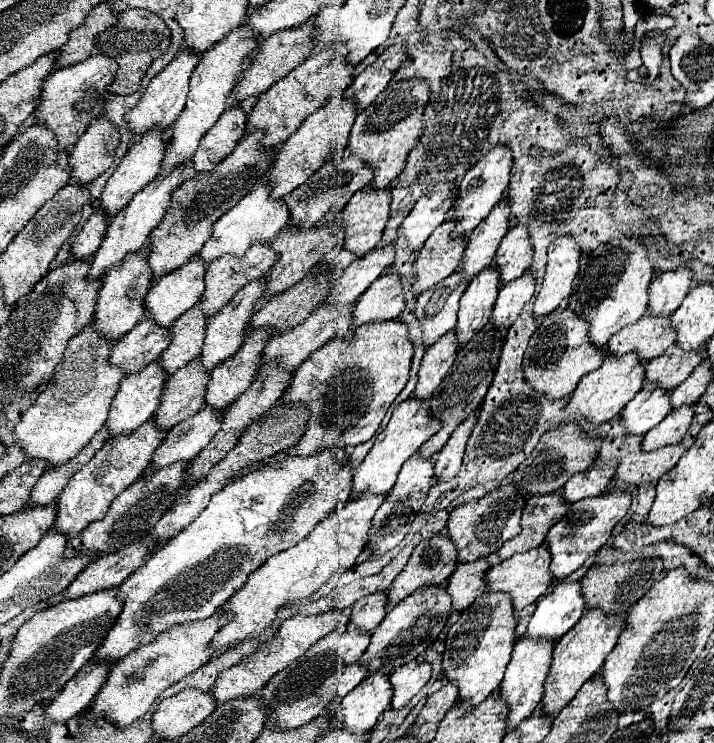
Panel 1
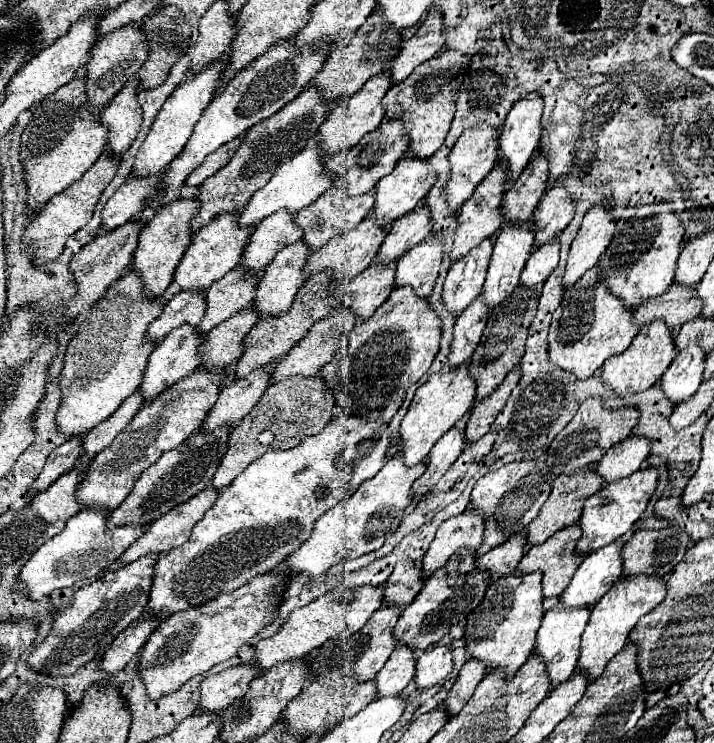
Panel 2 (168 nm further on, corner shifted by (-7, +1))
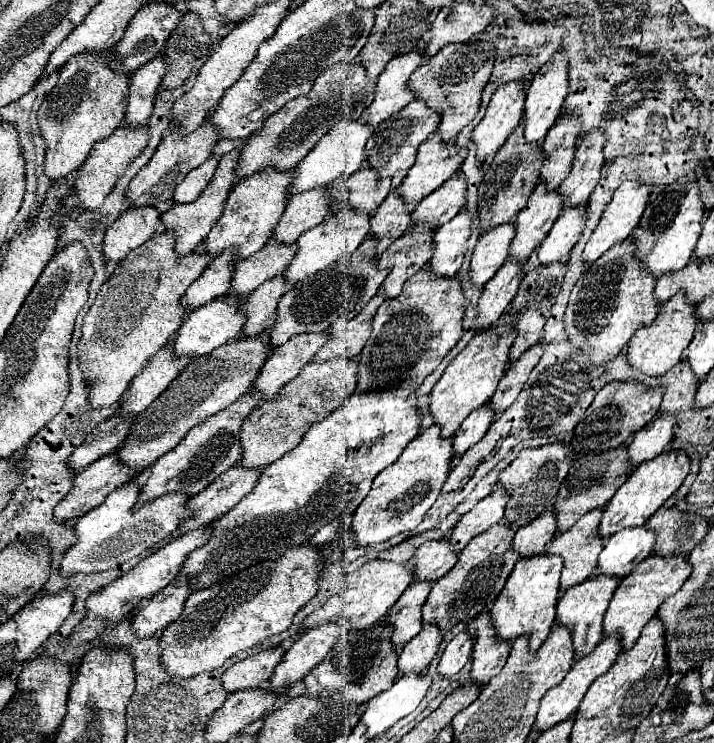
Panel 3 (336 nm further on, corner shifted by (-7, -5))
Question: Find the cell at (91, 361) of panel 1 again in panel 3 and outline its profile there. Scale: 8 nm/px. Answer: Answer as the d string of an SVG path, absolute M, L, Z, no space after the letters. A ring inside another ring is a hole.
M160 229L148 239L148 243L128 253L128 257L120 261L104 281L84 319L78 357L86 379L92 381L92 407L108 407L116 403L138 371L168 343L168 339L172 339L172 335L178 333L184 321L186 309L180 299L190 283L210 265L212 257L200 253L200 249L192 251L188 257L180 257L174 249L174 241L176 237L172 237L172 233Z

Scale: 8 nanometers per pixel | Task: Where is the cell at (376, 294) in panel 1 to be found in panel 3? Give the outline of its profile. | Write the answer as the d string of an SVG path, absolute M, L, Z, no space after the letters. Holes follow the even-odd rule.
M462 209L454 219L444 223L434 235L434 253L428 267L444 277L454 277L468 251L472 233L472 215Z

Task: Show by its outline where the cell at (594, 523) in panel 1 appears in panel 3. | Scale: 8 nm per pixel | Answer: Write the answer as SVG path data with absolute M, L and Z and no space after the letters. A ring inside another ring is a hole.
M668 451L650 461L640 463L638 469L632 473L632 477L628 477L628 481L616 491L616 495L604 507L600 537L606 539L626 527L644 525L652 517L652 513L656 513L656 509L662 507L664 501L682 485L688 473L690 473L690 457L684 451Z

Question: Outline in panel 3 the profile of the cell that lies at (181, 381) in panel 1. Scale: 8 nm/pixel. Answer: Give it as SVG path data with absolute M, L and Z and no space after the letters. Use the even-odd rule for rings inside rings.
M284 275L274 277L272 281L260 285L256 293L250 293L248 301L244 301L242 311L248 315L246 325L242 327L244 335L256 335L264 329L272 327L276 323L276 307L280 297L290 291L288 285L284 285Z

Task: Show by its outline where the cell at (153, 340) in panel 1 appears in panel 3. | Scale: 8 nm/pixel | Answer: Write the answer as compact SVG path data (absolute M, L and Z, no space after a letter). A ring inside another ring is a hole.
M220 253L220 257L216 257L216 261L212 261L204 269L204 273L188 287L188 293L182 299L182 303L188 307L188 311L202 307L202 305L210 303L212 299L228 293L228 285L232 281L232 269L236 265L232 265L230 257L226 257L226 255L228 253Z

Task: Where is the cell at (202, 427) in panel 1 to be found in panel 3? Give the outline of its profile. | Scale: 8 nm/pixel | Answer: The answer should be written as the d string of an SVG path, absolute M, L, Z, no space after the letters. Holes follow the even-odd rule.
M300 333L286 341L284 345L276 347L270 357L266 359L260 375L254 381L254 389L264 393L264 399L270 401L276 397L276 393L292 381L296 375L300 375L302 367L310 363L316 355L316 351L328 341L330 333Z

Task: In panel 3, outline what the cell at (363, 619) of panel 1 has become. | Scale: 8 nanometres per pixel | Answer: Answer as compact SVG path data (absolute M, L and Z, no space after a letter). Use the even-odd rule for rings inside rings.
M442 537L420 545L410 563L414 565L414 575L418 579L438 581L456 565L458 555L460 553L452 553L452 545L448 545L448 539Z

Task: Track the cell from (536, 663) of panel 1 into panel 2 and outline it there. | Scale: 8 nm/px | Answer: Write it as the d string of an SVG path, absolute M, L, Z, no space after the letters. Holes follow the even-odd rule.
M556 603L550 611L546 611L542 625L536 633L536 647L534 647L534 655L538 655L546 669L548 669L548 679L550 679L550 691L554 691L560 683L564 683L564 679L572 677L574 669L576 669L576 659L578 659L578 647L580 647L580 635L588 623L590 617L590 609L588 607L560 607L560 603Z

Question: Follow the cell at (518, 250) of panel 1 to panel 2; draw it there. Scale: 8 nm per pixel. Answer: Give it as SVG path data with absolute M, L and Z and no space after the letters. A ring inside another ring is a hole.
M556 183L550 189L546 189L532 217L534 225L532 249L540 247L540 243L546 243L548 239L554 239L572 221L574 209L576 209L574 199L566 193L562 183Z

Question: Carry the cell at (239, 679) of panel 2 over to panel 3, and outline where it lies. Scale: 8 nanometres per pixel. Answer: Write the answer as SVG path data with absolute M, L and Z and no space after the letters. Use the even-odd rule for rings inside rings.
M278 645L278 647L264 649L252 657L246 657L246 659L234 663L230 669L226 669L226 673L222 677L224 689L228 693L234 693L240 689L264 685L272 677L274 669L282 661L284 653L286 653L286 649L282 645Z

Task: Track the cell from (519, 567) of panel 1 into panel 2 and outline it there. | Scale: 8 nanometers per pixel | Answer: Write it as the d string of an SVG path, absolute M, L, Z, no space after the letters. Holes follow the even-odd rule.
M576 525L560 529L558 533L548 537L542 545L534 545L518 563L516 573L528 575L540 571L544 597L560 595L564 587L570 583L578 565L582 563L582 557L574 555L574 545L578 537L580 529Z

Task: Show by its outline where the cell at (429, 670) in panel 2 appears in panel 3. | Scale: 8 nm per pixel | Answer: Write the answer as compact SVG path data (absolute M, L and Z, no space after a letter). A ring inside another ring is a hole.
M466 631L458 633L444 649L442 659L438 663L438 673L452 677L456 675L468 661L472 655L472 647L474 647L474 637Z

